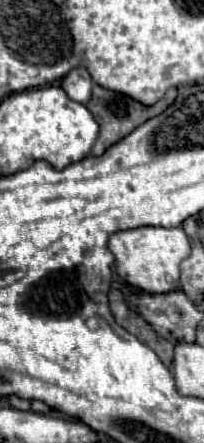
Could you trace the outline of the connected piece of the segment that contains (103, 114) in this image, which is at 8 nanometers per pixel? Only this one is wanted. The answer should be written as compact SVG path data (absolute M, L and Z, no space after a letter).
M94 85L92 97L90 97L90 101L86 103L86 107L90 109L94 121L98 121L98 125L100 125L100 133L98 133L98 139L96 139L96 143L94 143L94 147L92 147L92 155L94 155L94 157L102 155L108 147L112 147L114 143L118 143L120 139L124 139L124 137L126 137L128 133L132 133L138 125L142 125L144 121L160 115L174 99L176 99L176 89L170 89L170 91L162 97L162 101L158 101L158 103L152 105L152 107L144 107L142 103L138 103L138 101L134 101L134 99L122 95L122 93L114 93L114 91L108 91L108 89L100 87L100 85Z

